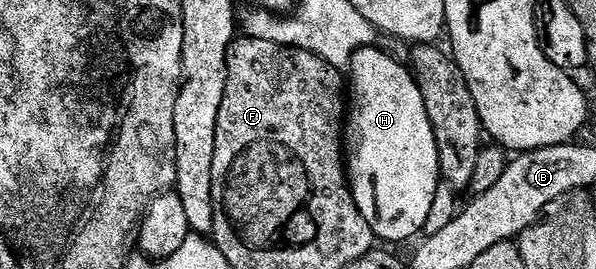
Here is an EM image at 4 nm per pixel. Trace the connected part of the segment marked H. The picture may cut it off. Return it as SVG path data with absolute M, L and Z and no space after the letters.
M377 44L371 46L365 46L359 52L355 52L355 56L352 58L352 60L349 61L349 65L347 67L347 86L348 89L351 91L351 101L348 103L347 106L347 125L344 127L343 130L343 153L347 163L347 177L349 179L349 191L353 194L353 199L355 200L355 204L359 208L359 212L363 212L363 220L367 220L367 224L371 224L371 228L373 229L374 239L381 241L382 238L382 240L385 241L382 243L391 244L387 242L405 242L408 240L408 238L415 237L417 233L420 235L422 231L424 231L425 225L427 224L427 216L430 215L431 204L434 203L436 188L441 183L442 176L441 176L441 169L439 168L439 148L435 144L435 132L431 128L431 120L427 116L427 104L423 104L423 92L419 88L417 79L414 78L412 69L410 69L410 67L406 65L406 63L404 66L403 63L396 62L396 60L393 59L391 55L384 54L384 52L381 51L379 47L380 45Z

